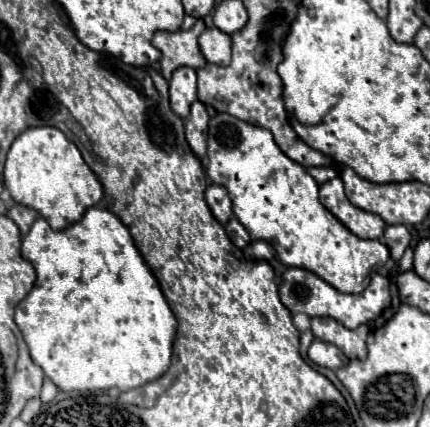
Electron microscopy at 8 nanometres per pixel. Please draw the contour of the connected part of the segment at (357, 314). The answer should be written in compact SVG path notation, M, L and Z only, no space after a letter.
M289 267L283 273L283 281L279 285L279 297L281 297L281 303L291 313L307 313L311 317L331 317L331 319L339 321L341 325L345 325L347 329L357 329L359 325L379 317L383 313L383 309L389 307L389 303L391 303L389 279L381 273L371 277L371 283L363 293L347 295L347 293L339 293L337 289L333 289L329 283L319 279L315 273L311 273L307 269L299 269L299 267Z

